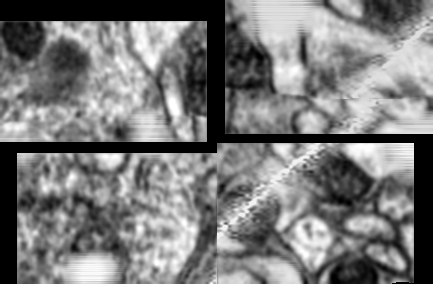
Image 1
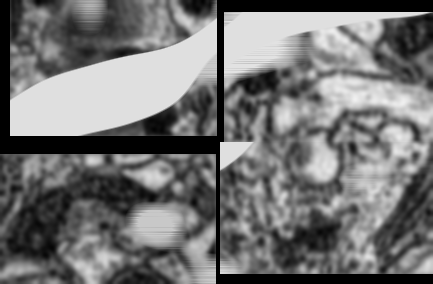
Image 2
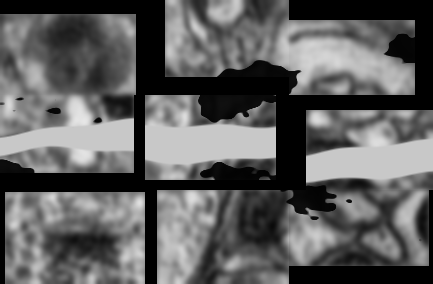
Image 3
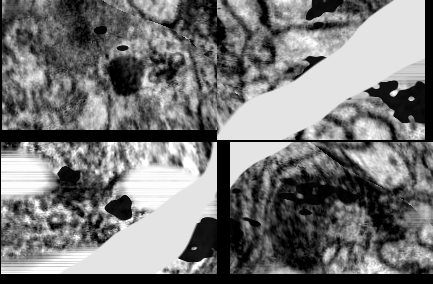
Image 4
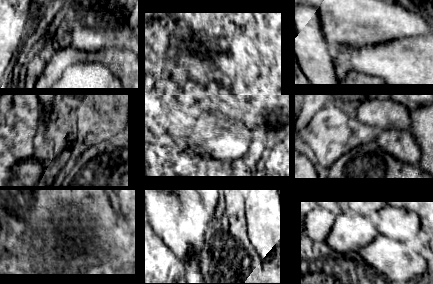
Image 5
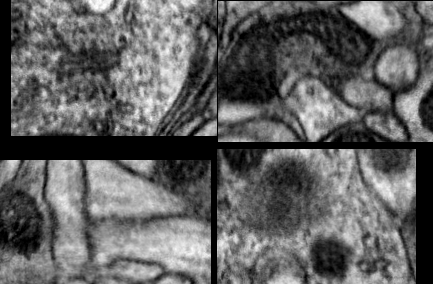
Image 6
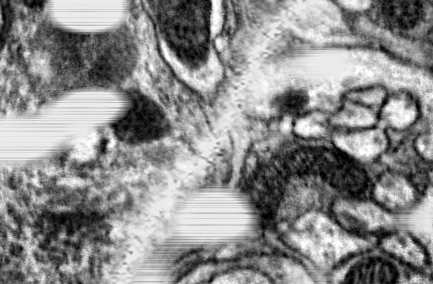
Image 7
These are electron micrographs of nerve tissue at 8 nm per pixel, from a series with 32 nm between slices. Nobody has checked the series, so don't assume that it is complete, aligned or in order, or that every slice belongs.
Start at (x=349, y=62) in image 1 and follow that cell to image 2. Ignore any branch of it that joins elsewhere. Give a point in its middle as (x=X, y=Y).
(x=332, y=51)

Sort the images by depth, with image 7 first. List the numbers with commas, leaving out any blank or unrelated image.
7, 3, 2, 4, 6, 5, 1

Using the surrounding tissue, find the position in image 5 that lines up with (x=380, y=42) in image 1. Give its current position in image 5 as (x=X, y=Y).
(x=414, y=22)

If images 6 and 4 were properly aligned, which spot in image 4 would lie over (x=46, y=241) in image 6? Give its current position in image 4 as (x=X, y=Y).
(x=235, y=47)

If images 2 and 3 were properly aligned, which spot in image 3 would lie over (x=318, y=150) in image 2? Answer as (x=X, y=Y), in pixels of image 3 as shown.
(x=75, y=114)

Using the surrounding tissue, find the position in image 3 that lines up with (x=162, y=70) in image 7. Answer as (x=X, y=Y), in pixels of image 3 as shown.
(x=187, y=42)

